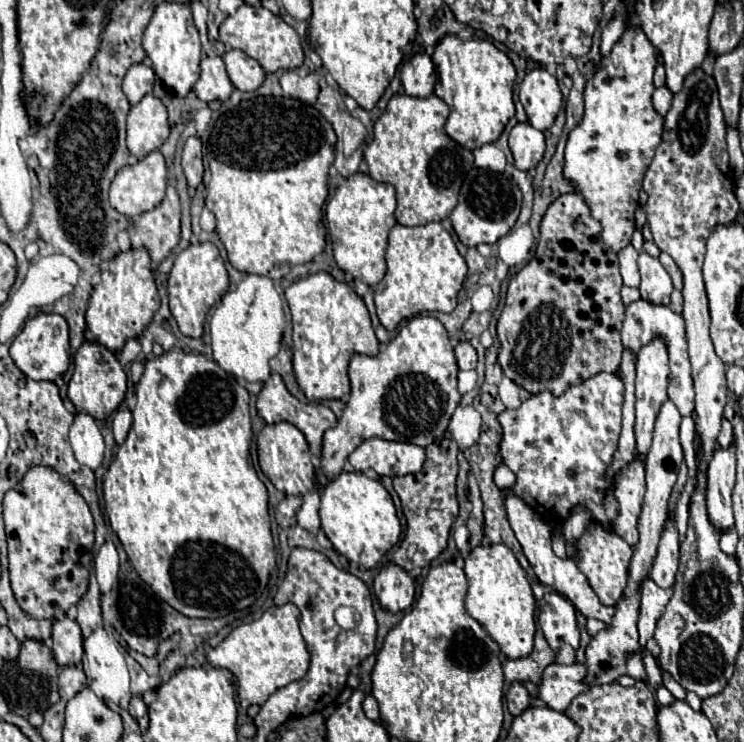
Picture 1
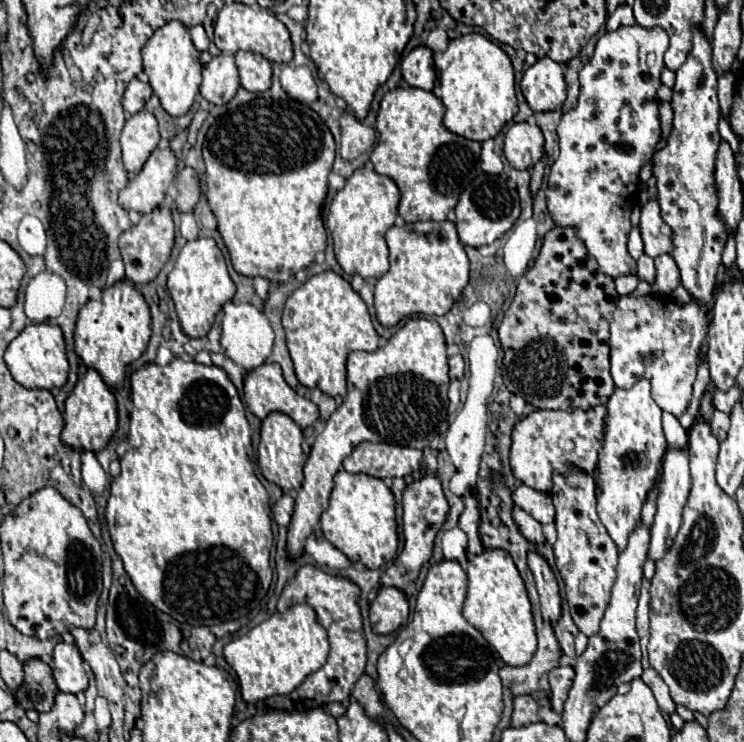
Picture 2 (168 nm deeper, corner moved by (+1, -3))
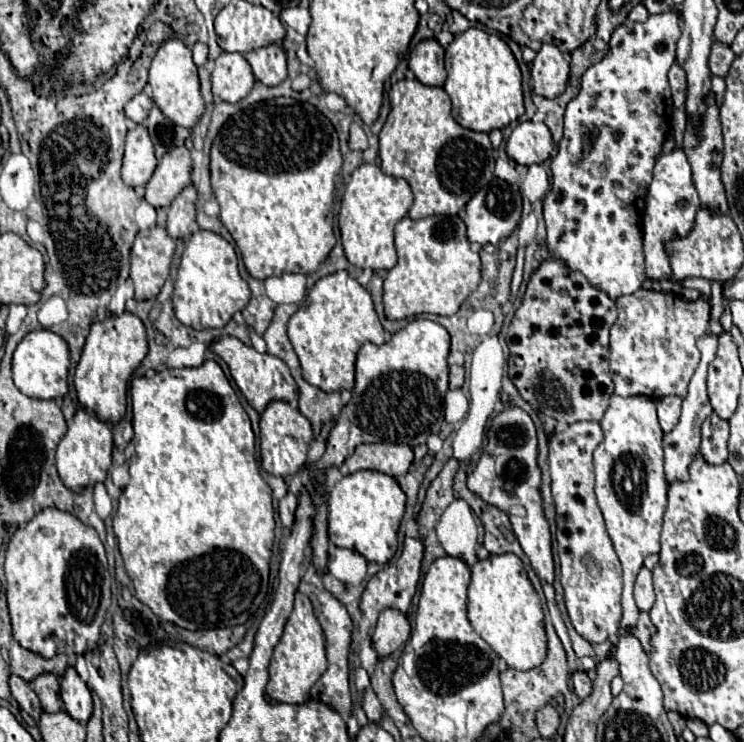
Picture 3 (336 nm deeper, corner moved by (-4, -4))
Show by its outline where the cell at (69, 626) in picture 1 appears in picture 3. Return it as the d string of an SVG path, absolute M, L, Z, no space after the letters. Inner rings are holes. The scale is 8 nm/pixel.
M67 667L59 683L61 683L61 699L65 703L65 711L71 713L77 721L87 723L93 711L91 689L87 687L87 683L79 677L75 667Z

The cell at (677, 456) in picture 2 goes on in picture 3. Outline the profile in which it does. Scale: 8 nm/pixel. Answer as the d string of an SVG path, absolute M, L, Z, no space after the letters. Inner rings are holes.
M707 333L699 339L699 351L701 351L701 363L689 383L689 393L683 399L683 411L681 411L681 419L677 423L677 427L663 437L663 449L665 449L665 479L669 485L681 481L685 483L685 479L689 479L689 463L695 459L695 455L699 453L699 445L701 445L701 423L713 413L711 403L709 403L709 393L707 393L707 367L709 363L715 359L715 351L717 351L717 337Z

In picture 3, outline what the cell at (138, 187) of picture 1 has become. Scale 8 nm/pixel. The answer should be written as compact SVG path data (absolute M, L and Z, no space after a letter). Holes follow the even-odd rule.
M185 145L167 151L149 183L145 185L145 201L153 207L169 207L171 201L191 183L191 155Z

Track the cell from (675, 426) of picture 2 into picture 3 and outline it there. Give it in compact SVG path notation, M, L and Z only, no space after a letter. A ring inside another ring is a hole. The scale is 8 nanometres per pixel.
M675 395L657 399L657 415L663 433L669 433L677 425L677 419L681 415L681 399Z

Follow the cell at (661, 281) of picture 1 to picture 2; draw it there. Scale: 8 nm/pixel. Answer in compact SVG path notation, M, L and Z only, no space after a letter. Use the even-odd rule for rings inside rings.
M642 254L638 258L638 278L648 280L648 282L654 280L654 260L650 256L646 256L646 254Z

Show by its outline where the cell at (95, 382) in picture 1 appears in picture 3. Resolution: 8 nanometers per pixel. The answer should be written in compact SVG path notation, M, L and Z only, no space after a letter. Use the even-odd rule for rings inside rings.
M79 407L75 413L73 423L69 425L65 437L57 447L57 471L63 483L69 489L83 489L85 485L95 485L97 481L105 481L107 469L111 467L111 453L113 453L113 431L111 425L99 419L97 413Z

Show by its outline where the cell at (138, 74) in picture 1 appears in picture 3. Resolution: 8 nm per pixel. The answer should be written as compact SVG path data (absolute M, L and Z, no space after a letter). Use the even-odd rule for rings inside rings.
M141 91L125 105L125 115L135 123L143 123L147 119L151 107L153 107L153 99L145 91Z

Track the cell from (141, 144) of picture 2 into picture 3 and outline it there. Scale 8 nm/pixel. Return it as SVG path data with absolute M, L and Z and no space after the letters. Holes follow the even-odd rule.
M143 123L135 125L125 139L125 157L123 157L123 181L129 187L145 185L157 167L155 147L149 139L147 127Z

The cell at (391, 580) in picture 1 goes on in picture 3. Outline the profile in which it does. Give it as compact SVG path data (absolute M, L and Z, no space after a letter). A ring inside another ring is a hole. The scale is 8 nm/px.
M387 607L385 611L381 611L377 619L377 625L373 631L373 647L377 655L385 657L397 651L401 645L405 645L409 635L411 635L411 625L407 615Z

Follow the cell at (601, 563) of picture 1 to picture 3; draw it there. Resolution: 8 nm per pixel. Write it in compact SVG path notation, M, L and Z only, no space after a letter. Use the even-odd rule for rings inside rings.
M595 421L573 423L567 429L549 439L549 465L551 465L551 491L557 507L557 545L559 545L559 561L561 561L561 585L565 591L565 605L569 611L569 619L577 633L585 637L589 643L601 643L611 639L621 621L621 563L617 563L617 553L613 551L613 543L609 533L605 531L605 519L595 501L595 475L593 475L593 451L603 441L601 425Z

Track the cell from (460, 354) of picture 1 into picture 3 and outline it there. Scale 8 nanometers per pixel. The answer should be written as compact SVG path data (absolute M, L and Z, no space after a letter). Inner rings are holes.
M451 365L451 369L449 369L449 389L463 387L463 377L465 377L463 365Z

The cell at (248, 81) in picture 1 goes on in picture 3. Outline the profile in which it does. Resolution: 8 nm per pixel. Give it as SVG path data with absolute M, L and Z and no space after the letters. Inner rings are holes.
M267 45L261 49L253 49L245 55L251 65L251 71L257 81L267 87L279 85L287 79L287 61L281 45Z

